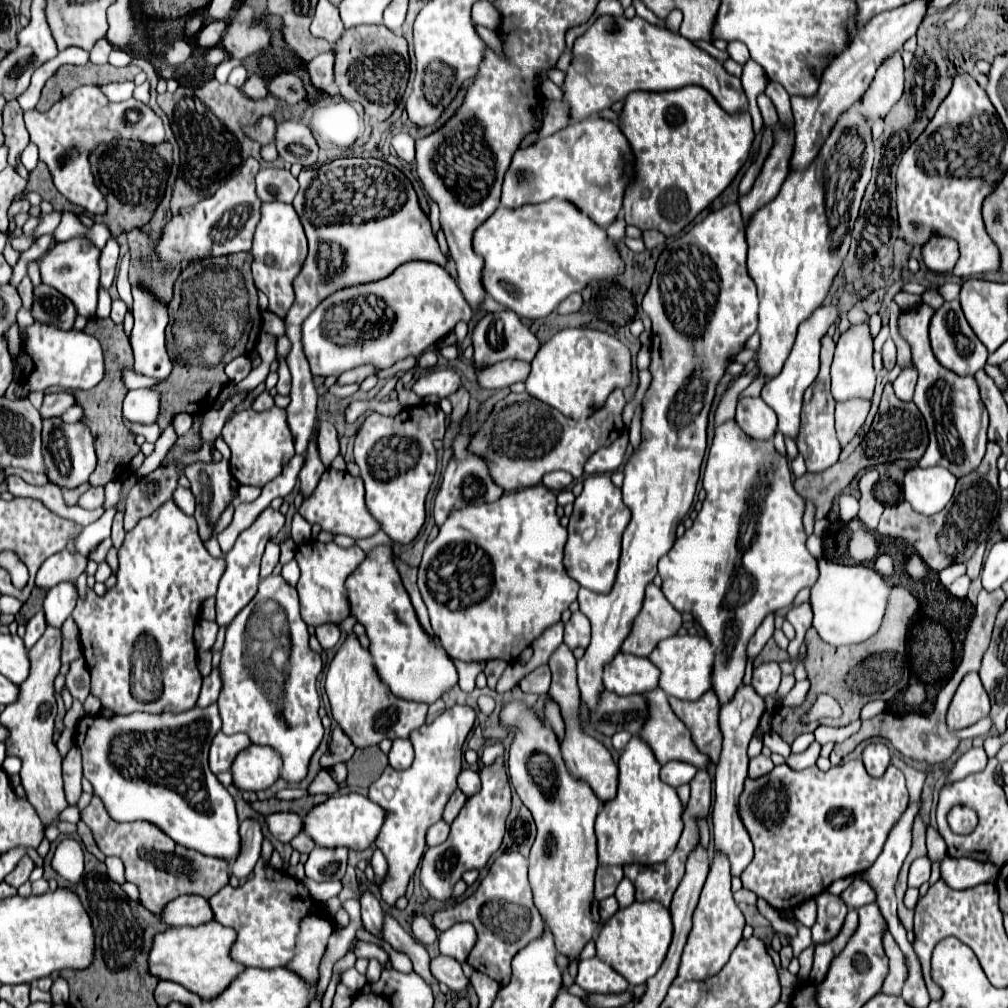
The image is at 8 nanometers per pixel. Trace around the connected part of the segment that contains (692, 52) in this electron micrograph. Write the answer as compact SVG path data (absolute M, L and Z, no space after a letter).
M605 15L575 41L573 61L563 83L563 101L569 105L571 119L581 121L611 107L619 99L627 97L629 91L671 91L685 85L707 89L721 109L731 115L747 109L741 79L727 73L717 59L693 45L689 39L669 33L665 27L651 25L639 15L633 19Z

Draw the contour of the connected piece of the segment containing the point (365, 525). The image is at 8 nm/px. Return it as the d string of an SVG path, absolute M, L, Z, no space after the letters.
M329 467L315 491L303 499L299 513L309 521L309 523L319 523L323 531L327 533L343 533L349 535L353 539L363 539L363 537L371 537L373 533L379 531L377 523L373 521L373 517L369 515L369 511L365 509L365 491L363 491L363 481L361 477L351 477L347 471L337 471L333 467Z

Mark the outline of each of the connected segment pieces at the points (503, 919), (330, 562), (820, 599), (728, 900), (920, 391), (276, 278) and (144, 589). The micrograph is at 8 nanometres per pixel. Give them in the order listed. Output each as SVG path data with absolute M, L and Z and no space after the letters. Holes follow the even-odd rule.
M517 849L506 851L493 861L487 877L473 895L455 907L437 911L433 915L433 925L437 931L445 931L461 921L469 921L477 929L477 941L467 957L467 963L475 971L489 975L501 985L507 985L511 979L511 959L525 945L539 939L545 929L537 909L533 909L533 895L527 881L527 859Z
M303 543L297 549L295 555L299 567L301 567L301 579L297 583L297 591L299 591L299 599L301 599L301 617L303 621L307 621L307 625L323 625L323 623L341 623L345 617L351 615L351 607L349 607L349 599L345 593L345 579L361 565L361 561L365 559L365 553L353 545L349 549L331 543Z
M819 561L819 579L811 587L811 609L813 609L813 627L819 637L829 645L851 645L861 643L881 627L885 605L891 587L885 579L869 567L863 565L837 565L831 561Z
M715 851L713 861L711 861L711 869L709 869L709 877L705 881L705 887L701 891L699 903L693 913L693 929L691 929L689 939L685 943L677 975L691 979L691 981L703 981L703 979L719 973L721 967L725 965L725 961L729 961L729 953L741 941L743 927L745 927L743 913L737 907L737 903L733 901L733 893L731 893L729 859L725 857L725 853Z
M919 305L911 311L903 311L899 317L901 335L911 345L913 363L919 371L919 379L917 379L915 393L913 393L913 403L919 407L927 423L927 431L929 431L929 445L925 449L925 457L929 457L933 465L941 465L949 469L955 477L965 477L973 469L977 469L977 465L981 463L985 455L989 417L979 397L979 387L975 383L975 377L961 377L945 369L931 353L929 335L927 335L931 315L933 315L931 307Z
M263 203L261 219L257 223L253 235L253 279L259 291L269 297L269 311L277 317L285 319L289 307L293 305L293 277L301 271L307 253L307 237L303 233L301 221L293 209L293 205L285 203Z
M167 501L155 513L141 519L135 529L125 535L117 557L117 585L107 589L101 597L87 587L87 597L79 597L71 613L79 627L83 655L91 673L91 693L101 701L103 709L121 715L135 711L185 711L197 703L201 691L193 629L201 603L217 591L225 561L209 555L197 535L197 523L193 517L177 511L173 501ZM141 633L149 633L149 637L157 641L157 649L161 649L159 673L153 669L153 685L145 701L135 699L131 693L129 661L133 641L137 641ZM159 679L159 697L155 697L155 683Z

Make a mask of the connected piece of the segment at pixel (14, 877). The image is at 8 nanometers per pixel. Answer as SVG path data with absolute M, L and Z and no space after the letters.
M25 855L25 857L19 861L19 865L5 877L5 881L7 881L9 885L13 885L13 887L19 887L19 885L23 885L23 883L29 879L31 871L33 871L33 861Z

